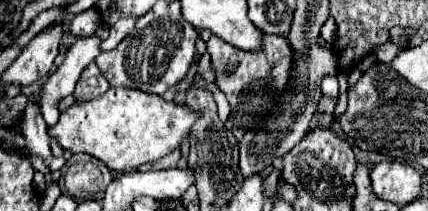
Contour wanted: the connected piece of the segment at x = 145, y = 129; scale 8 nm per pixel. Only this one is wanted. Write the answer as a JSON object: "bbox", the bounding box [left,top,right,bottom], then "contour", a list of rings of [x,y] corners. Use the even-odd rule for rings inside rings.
{"bbox":[49,87,201,173],"contour":[[[109,87],[109,91],[97,99],[85,103],[73,103],[65,113],[61,113],[59,123],[55,127],[49,127],[49,135],[57,137],[63,149],[71,149],[73,153],[85,151],[103,161],[111,171],[123,173],[123,171],[133,171],[145,163],[159,161],[165,155],[179,149],[183,139],[191,135],[191,129],[199,119],[199,115],[201,115],[199,111],[191,111],[187,105],[177,105],[175,101],[165,101],[161,95],[151,95],[127,87]]]}

